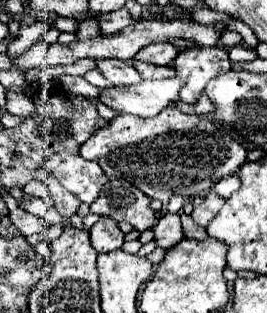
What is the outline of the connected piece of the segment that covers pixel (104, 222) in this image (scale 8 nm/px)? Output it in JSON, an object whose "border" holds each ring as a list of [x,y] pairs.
{"border":[[[103,216],[95,226],[91,226],[91,244],[97,252],[111,252],[121,248],[123,232],[119,230],[117,222],[109,216]]]}

